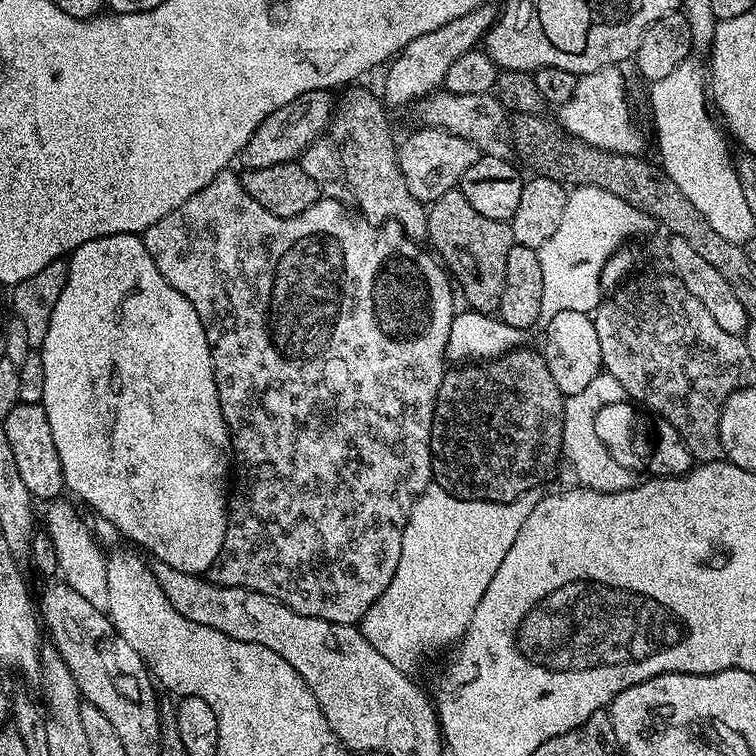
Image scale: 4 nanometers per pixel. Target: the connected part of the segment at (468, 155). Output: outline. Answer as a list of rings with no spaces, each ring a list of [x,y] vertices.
[[[420,126],[417,129],[417,132],[410,133],[404,141],[399,141],[397,162],[405,176],[410,194],[420,201],[431,202],[457,187],[462,174],[466,174],[466,170],[474,166],[474,162],[480,159],[482,153],[472,141],[444,132],[441,128]]]

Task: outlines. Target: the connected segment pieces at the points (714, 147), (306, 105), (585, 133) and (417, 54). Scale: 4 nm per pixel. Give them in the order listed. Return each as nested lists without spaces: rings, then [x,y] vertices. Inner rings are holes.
[[[666,74],[666,78],[651,81],[652,118],[656,122],[656,144],[660,147],[661,161],[668,160],[666,171],[668,177],[675,182],[678,190],[698,206],[701,214],[718,230],[718,234],[735,237],[736,223],[745,219],[746,209],[740,180],[736,176],[735,167],[731,163],[720,160],[720,132],[712,125],[708,112],[704,109],[704,92],[696,80],[680,80],[677,74]]]
[[[323,88],[310,90],[294,98],[294,102],[274,110],[274,114],[266,117],[262,126],[254,130],[250,142],[246,142],[246,146],[240,151],[239,163],[244,163],[245,169],[265,168],[275,164],[286,164],[299,158],[311,143],[325,135],[332,121],[334,100],[328,96],[331,95]]]
[[[613,66],[579,77],[570,102],[559,105],[558,123],[565,132],[590,146],[635,156],[645,151],[644,136],[632,121],[632,108],[628,105],[628,92],[624,89],[624,76],[620,71],[619,67]]]
[[[485,6],[466,14],[462,18],[454,18],[446,26],[434,30],[430,34],[422,34],[414,38],[400,53],[387,65],[388,73],[384,76],[384,92],[382,100],[385,105],[400,108],[403,104],[415,105],[423,96],[437,91],[446,78],[446,70],[450,70],[450,62],[462,58],[462,54],[473,51],[483,41],[484,33],[497,20],[498,12],[494,7]]]

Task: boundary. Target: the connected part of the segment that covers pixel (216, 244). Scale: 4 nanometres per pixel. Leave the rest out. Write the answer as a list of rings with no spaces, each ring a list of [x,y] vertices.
[[[225,170],[219,172],[206,186],[202,186],[202,190],[198,190],[190,198],[186,198],[186,202],[182,202],[182,206],[178,206],[178,210],[170,210],[170,214],[166,214],[166,218],[154,222],[154,226],[150,226],[142,233],[146,250],[150,254],[150,258],[154,258],[154,266],[158,266],[162,278],[166,278],[166,282],[170,282],[170,286],[174,286],[174,290],[178,290],[178,294],[182,294],[186,298],[186,302],[190,302],[190,306],[194,306],[194,310],[198,310],[200,320],[206,330],[208,345],[212,351],[212,369],[214,370],[222,414],[224,415],[228,432],[232,436],[234,487],[231,489],[228,498],[228,525],[222,542],[222,550],[211,566],[210,579],[214,584],[238,586],[239,588],[249,588],[255,592],[261,592],[278,602],[282,602],[286,607],[294,609],[298,614],[322,618],[335,624],[356,624],[360,622],[375,600],[386,590],[386,586],[390,586],[394,574],[398,570],[398,558],[402,554],[402,534],[406,530],[406,522],[410,518],[412,507],[415,506],[417,498],[426,491],[429,484],[433,483],[432,447],[430,446],[432,419],[434,418],[436,395],[446,371],[448,339],[450,338],[452,317],[454,315],[454,307],[452,308],[454,284],[439,259],[427,247],[424,247],[425,249],[419,248],[421,245],[415,239],[409,237],[399,223],[389,222],[379,226],[371,224],[370,221],[365,220],[362,215],[357,214],[351,208],[352,213],[346,204],[339,199],[321,198],[316,201],[314,206],[302,210],[302,214],[297,216],[275,216],[270,214],[270,210],[266,210],[266,206],[258,206],[258,202],[254,202],[254,198],[250,198],[250,194],[246,194],[244,181],[239,175],[235,176],[232,170]]]

